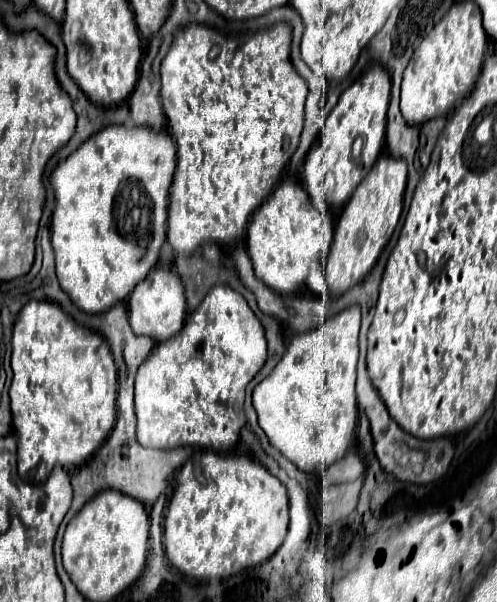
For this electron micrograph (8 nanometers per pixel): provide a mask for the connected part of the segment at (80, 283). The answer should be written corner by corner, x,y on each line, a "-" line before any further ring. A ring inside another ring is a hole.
110,124
106,128
102,128
100,132
92,134
84,144
80,144
68,158
64,158
62,162
58,162
58,166
52,170
50,174
50,184
54,188
54,196
56,196
56,204
54,204
54,214
52,214
52,226
50,226
50,242
54,248
54,256
56,256
56,274
60,280
62,290
72,298
72,302
90,314
98,314
98,312
106,312
112,304
116,302
124,302
128,300
128,294
132,292
132,288
144,280
144,276
150,272
150,268
158,262
158,254
160,248
166,240
166,206
168,206
168,188
172,182
172,174
176,168
176,144
172,140
172,136
168,136
168,132
156,132
150,126
128,126
128,124

